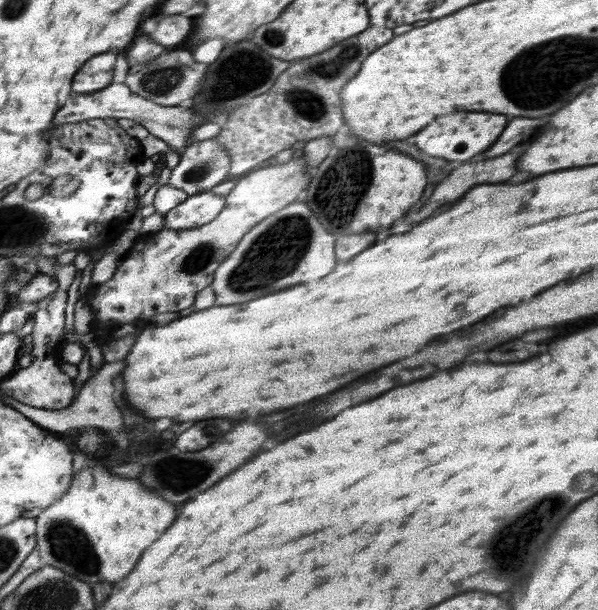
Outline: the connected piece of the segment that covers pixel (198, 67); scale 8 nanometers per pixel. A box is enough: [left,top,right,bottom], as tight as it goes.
[124,49,207,106]

